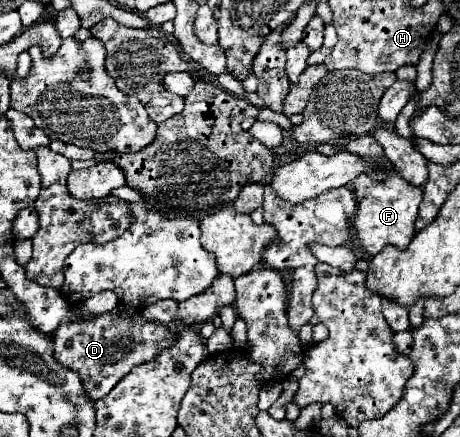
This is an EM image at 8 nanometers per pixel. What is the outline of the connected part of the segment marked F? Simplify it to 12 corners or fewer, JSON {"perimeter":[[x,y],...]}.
{"perimeter":[[396,171],[354,181],[354,229],[374,257],[406,249],[422,189]]}

